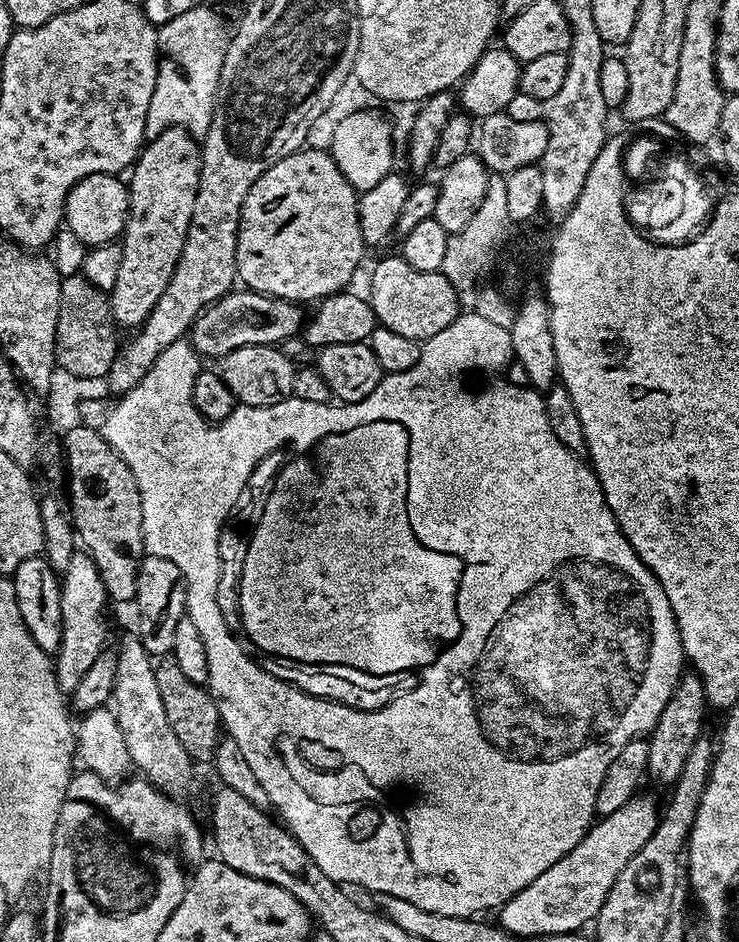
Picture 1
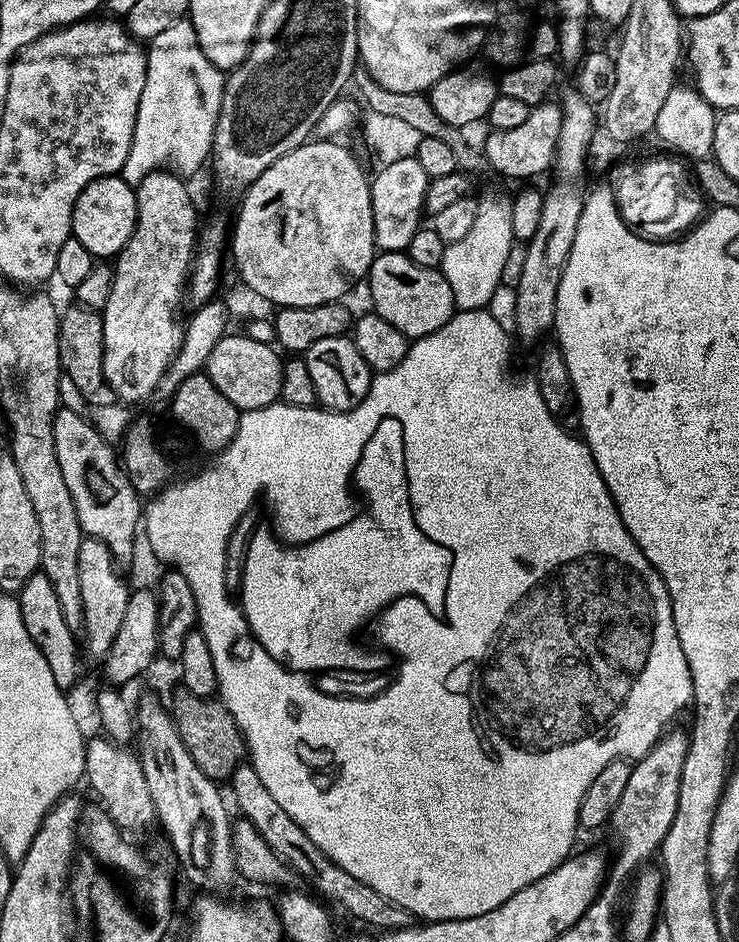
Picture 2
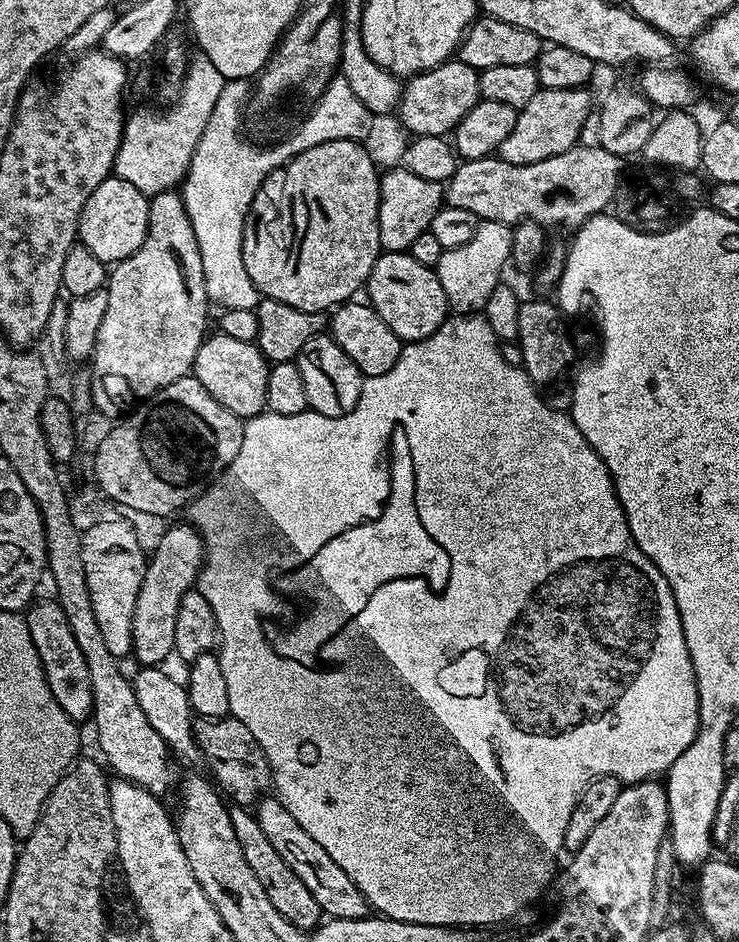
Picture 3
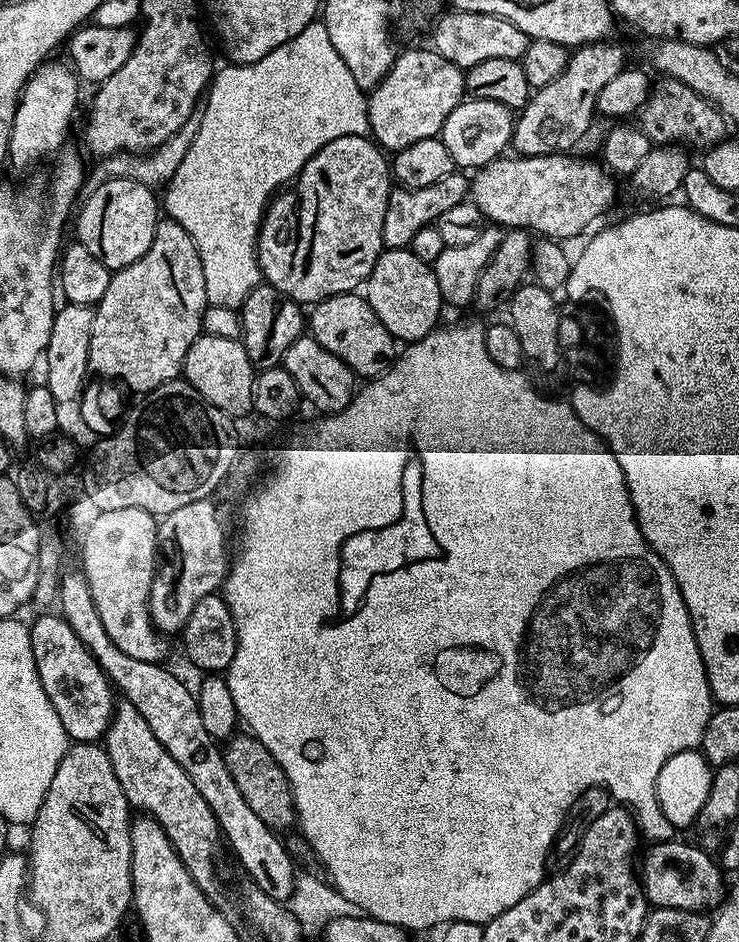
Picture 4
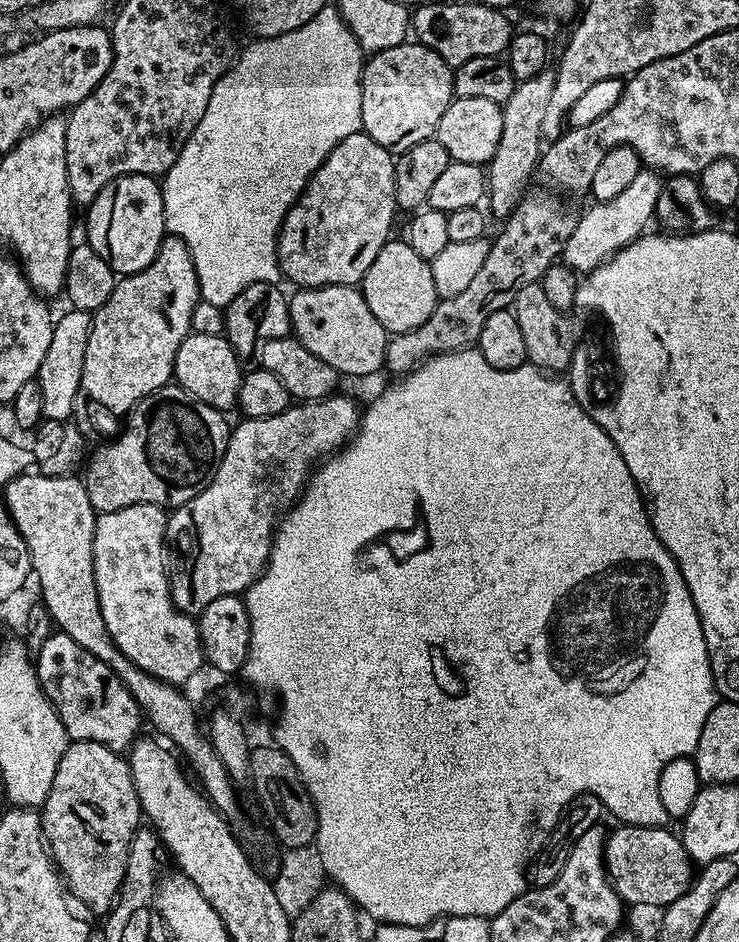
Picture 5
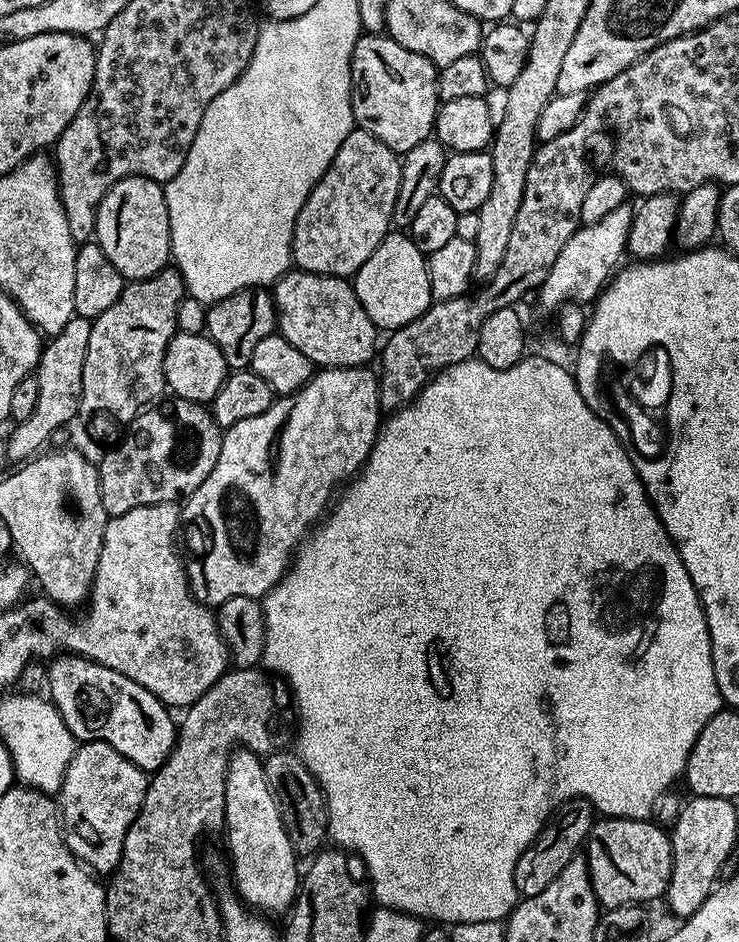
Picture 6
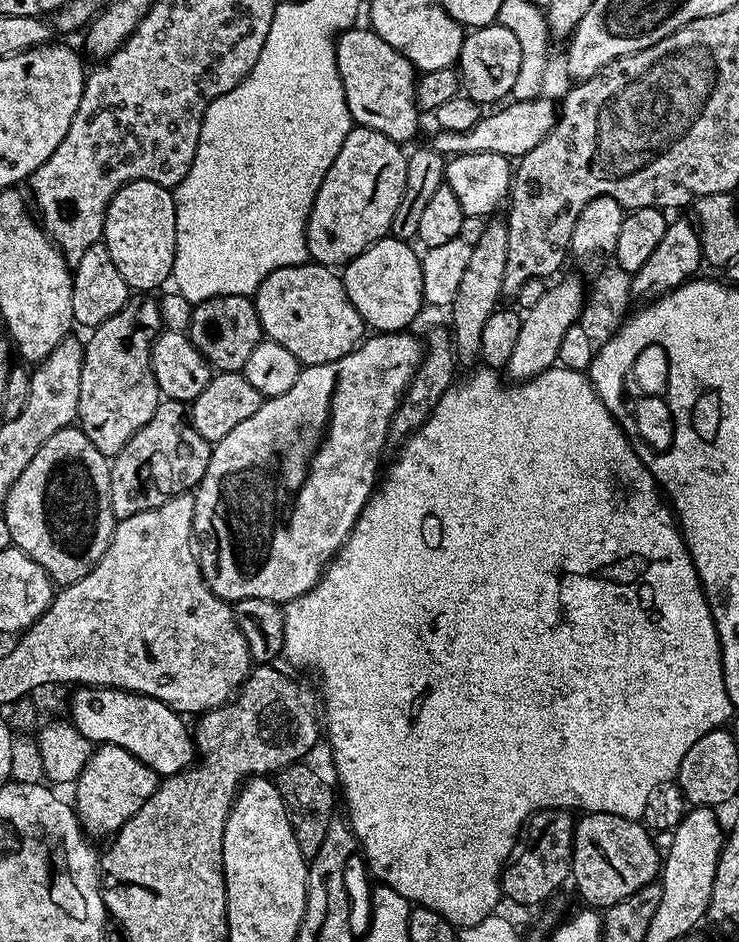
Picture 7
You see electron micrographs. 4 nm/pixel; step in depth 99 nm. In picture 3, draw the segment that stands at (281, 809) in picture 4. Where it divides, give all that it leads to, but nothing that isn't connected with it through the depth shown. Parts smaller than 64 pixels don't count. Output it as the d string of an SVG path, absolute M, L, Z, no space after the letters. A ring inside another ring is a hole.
M226 715L221 720L193 719L192 729L198 742L198 750L204 755L203 767L214 781L215 787L226 794L236 806L252 806L272 788L272 768L268 765L258 738L238 717ZM232 799L232 800L231 800Z

